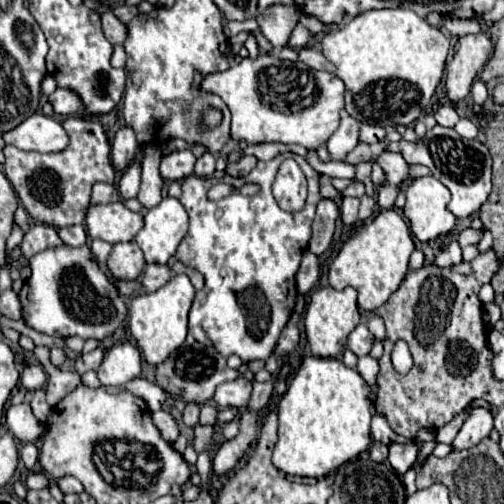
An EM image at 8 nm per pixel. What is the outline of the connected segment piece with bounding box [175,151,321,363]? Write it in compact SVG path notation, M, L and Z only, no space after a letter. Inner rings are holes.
M289 151L277 155L273 161L259 161L247 177L221 177L207 181L187 177L183 181L181 203L189 213L189 231L179 245L175 259L197 269L205 277L209 293L205 301L205 323L201 323L201 327L221 355L239 355L245 363L257 359L267 361L273 355L277 339L289 321L297 299L295 275L309 243L311 221L319 201L319 175L303 157ZM285 159L297 159L309 183L307 205L297 213L279 209L271 193L279 165ZM219 181L231 185L235 193L219 201L207 199L207 189ZM245 183L259 183L261 193L253 197L237 193Z

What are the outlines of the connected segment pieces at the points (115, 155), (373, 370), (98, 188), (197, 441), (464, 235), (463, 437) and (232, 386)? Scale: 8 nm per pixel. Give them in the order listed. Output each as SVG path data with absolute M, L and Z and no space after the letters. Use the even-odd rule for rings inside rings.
M123 125L113 139L111 145L111 161L117 169L125 169L137 155L137 139L135 139L135 131L129 125Z
M365 355L365 359L359 359L359 373L361 377L367 381L367 385L371 387L371 401L375 403L377 399L377 373L379 373L379 361L371 355Z
M95 183L93 193L91 193L91 203L93 205L107 205L117 201L117 189L109 183Z
M197 425L194 429L194 447L197 453L204 451L210 444L213 435L213 427L205 427L205 425Z
M469 227L460 232L457 241L461 247L465 247L467 245L477 244L482 236L483 230L476 230Z
M473 407L469 417L465 419L459 435L453 441L453 451L467 449L473 443L479 443L481 439L485 439L489 435L491 429L493 429L493 415L491 415L491 411L483 409L483 407Z
M239 377L235 381L221 383L215 389L213 401L219 407L237 407L237 409L241 409L249 401L249 395L251 395L251 383L245 377Z

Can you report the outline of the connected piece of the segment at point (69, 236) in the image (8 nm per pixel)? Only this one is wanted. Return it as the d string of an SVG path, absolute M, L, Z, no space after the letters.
M83 225L63 227L63 229L59 229L59 237L63 239L65 245L71 245L71 247L81 247L87 243L87 231Z

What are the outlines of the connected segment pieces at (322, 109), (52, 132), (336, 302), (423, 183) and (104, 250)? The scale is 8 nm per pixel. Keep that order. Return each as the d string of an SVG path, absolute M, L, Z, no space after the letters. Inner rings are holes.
M259 53L257 59L245 57L227 71L205 75L201 91L219 95L229 107L231 143L239 143L241 139L249 145L275 141L319 149L339 127L345 85L329 71L315 71L301 61L281 61L269 53Z
M33 113L15 129L3 133L3 141L7 145L15 145L21 151L37 151L37 153L53 153L63 151L69 143L59 121L47 117L43 113Z
M321 287L311 293L309 305L305 309L305 333L311 345L313 355L317 357L337 357L345 351L345 341L353 327L359 323L359 307L357 307L357 291L353 287L345 287L337 291L333 287Z
M433 175L415 179L409 185L405 197L407 203L403 213L409 219L411 233L419 241L435 239L453 229L457 219L447 211L447 203L451 199L449 189L441 185Z
M93 239L93 241L91 241L93 257L97 259L97 263L99 263L99 267L101 267L103 271L107 271L107 263L105 263L105 261L107 261L111 249L113 249L113 245L111 245L111 243L105 243L103 239Z

